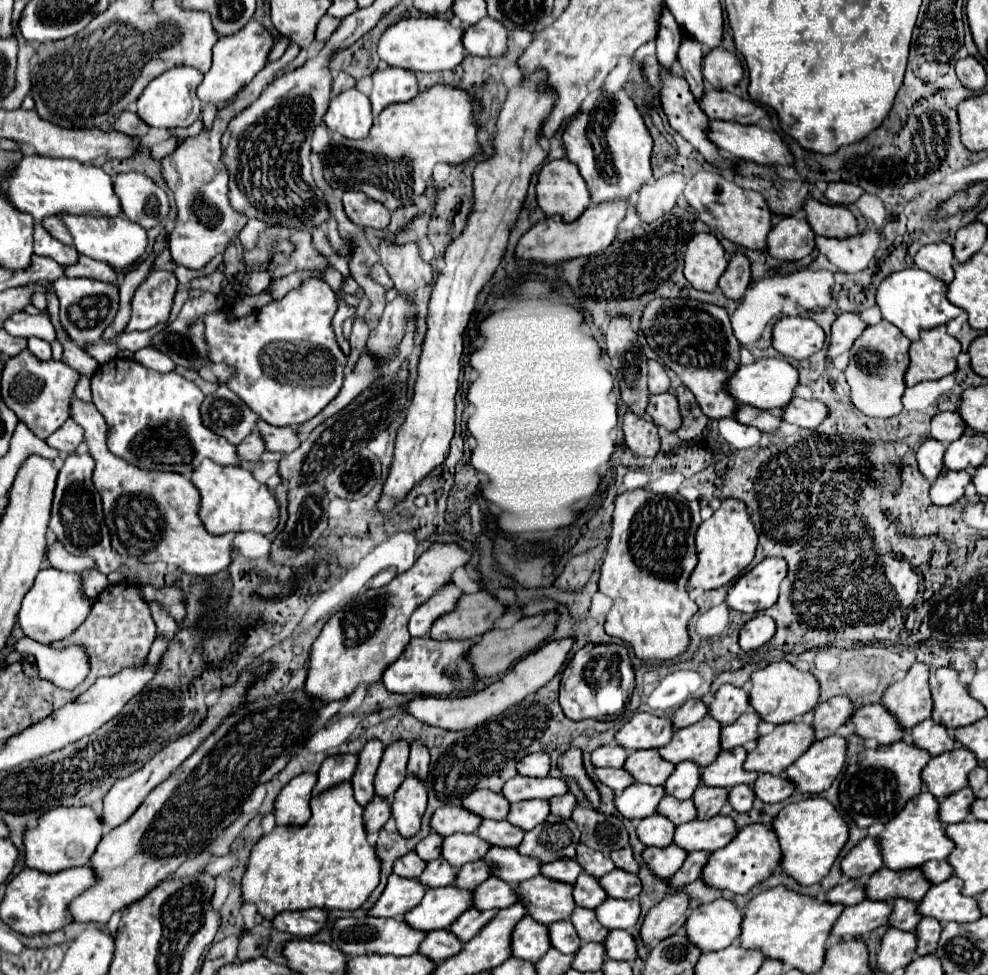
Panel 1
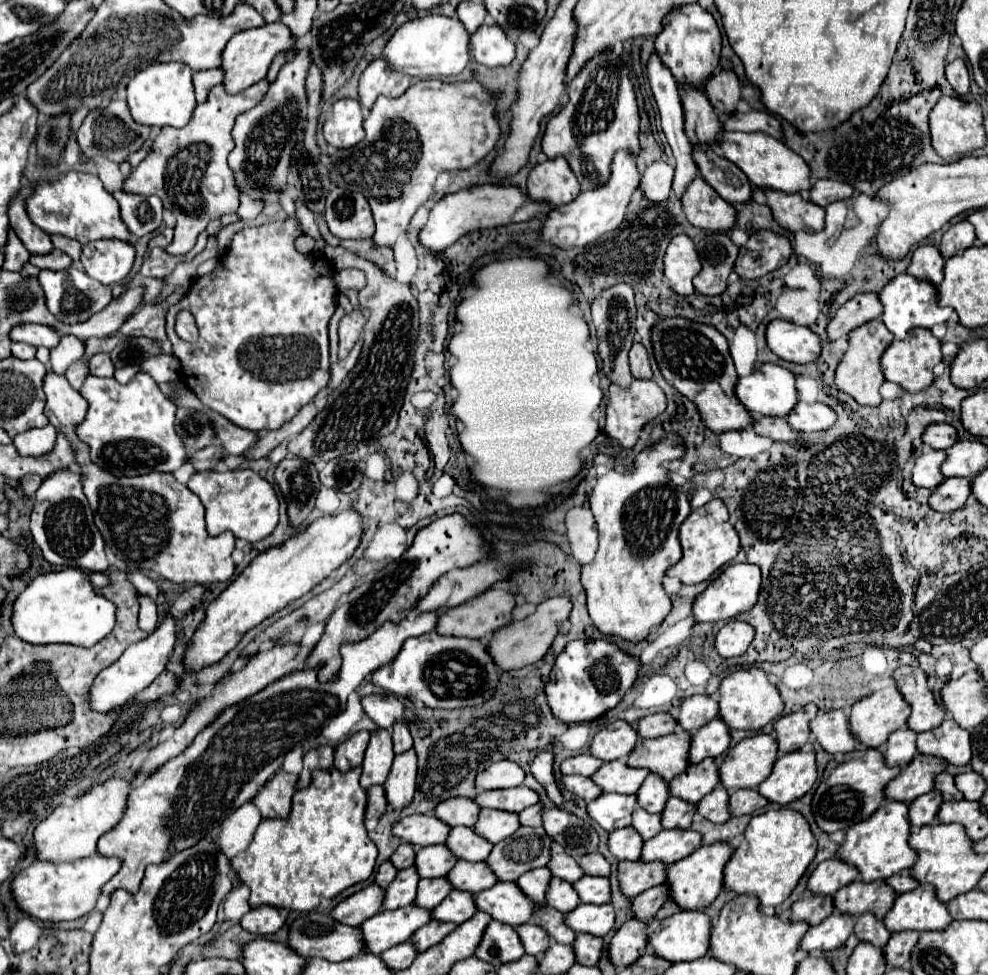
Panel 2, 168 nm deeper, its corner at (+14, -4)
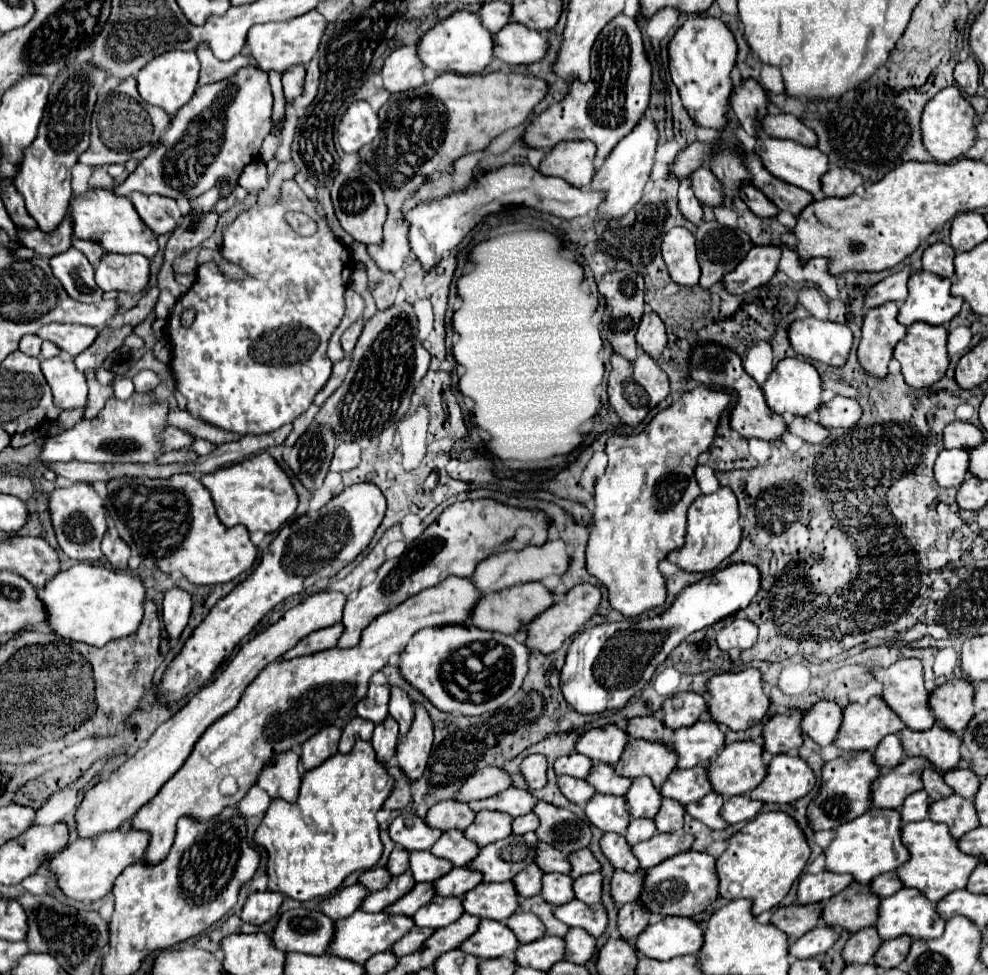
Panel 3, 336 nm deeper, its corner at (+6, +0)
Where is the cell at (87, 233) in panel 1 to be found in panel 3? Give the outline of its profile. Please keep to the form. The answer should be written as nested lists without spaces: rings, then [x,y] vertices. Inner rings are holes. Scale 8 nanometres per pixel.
[[[106,254],[96,268],[96,284],[104,290],[140,294],[150,282],[150,260],[140,254]]]

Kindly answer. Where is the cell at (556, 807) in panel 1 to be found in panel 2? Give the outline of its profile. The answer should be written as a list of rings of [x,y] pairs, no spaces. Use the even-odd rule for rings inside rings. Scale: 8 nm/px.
[[[534,804],[520,812],[520,824],[522,826],[542,826],[542,804]]]

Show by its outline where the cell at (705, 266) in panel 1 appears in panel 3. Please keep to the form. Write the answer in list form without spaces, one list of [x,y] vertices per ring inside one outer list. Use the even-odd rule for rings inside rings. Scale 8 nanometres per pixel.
[[[672,228],[662,238],[662,258],[676,284],[696,286],[700,278],[700,266],[696,260],[694,234],[686,228]]]

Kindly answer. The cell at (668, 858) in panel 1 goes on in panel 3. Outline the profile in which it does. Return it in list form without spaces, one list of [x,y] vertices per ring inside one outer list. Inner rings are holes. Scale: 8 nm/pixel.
[[[644,870],[634,872],[634,874],[614,872],[612,882],[610,882],[610,896],[612,896],[612,900],[618,906],[638,900],[638,892],[642,892],[642,880],[644,880]]]

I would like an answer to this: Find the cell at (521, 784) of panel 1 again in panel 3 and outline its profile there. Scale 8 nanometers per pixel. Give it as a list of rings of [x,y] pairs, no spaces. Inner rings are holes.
[[[508,788],[506,792],[500,792],[498,796],[490,796],[486,800],[476,800],[476,802],[470,802],[468,806],[474,812],[494,810],[494,812],[504,812],[504,814],[508,814],[512,818],[518,818],[522,814],[532,812],[534,804],[536,804],[536,798],[528,790]]]

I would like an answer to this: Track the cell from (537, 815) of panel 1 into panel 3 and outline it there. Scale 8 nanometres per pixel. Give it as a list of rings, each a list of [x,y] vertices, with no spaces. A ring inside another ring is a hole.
[[[478,812],[470,828],[464,830],[464,836],[472,840],[478,846],[486,846],[496,840],[504,840],[510,836],[512,828],[512,818],[504,816],[502,812]]]

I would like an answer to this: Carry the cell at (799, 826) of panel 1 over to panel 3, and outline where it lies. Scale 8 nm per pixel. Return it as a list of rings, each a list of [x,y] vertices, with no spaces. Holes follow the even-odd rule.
[[[766,812],[758,814],[752,822],[748,822],[742,830],[732,834],[728,838],[728,848],[718,856],[716,860],[716,874],[718,874],[718,894],[726,900],[734,898],[748,898],[752,900],[752,914],[758,916],[764,910],[772,910],[778,906],[778,902],[788,894],[794,880],[800,876],[800,872],[806,866],[806,860],[810,856],[810,846],[802,834],[802,830],[796,826],[796,822],[786,812]],[[732,884],[740,886],[738,894],[730,894],[728,888]]]

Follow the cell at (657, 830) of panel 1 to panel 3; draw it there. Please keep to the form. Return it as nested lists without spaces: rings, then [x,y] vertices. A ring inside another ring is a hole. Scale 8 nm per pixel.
[[[604,834],[600,838],[600,848],[608,862],[614,866],[614,870],[626,870],[626,872],[638,872],[638,860],[634,858],[630,844],[620,834]]]

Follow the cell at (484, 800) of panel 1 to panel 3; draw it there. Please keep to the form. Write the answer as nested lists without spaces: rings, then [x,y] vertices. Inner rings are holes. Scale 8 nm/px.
[[[444,800],[434,804],[424,820],[432,828],[448,832],[448,830],[466,830],[472,824],[474,816],[476,814],[470,812],[468,804],[458,804],[456,800]]]

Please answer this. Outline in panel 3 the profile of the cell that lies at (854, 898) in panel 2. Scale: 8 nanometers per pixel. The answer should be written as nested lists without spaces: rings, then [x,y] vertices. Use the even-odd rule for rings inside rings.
[[[852,882],[840,894],[832,896],[822,908],[822,920],[826,926],[842,928],[850,934],[874,926],[878,918],[880,898],[870,892],[870,886]]]

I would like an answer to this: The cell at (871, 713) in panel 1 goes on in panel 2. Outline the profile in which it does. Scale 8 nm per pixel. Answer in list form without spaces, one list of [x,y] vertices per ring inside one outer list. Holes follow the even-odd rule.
[[[844,710],[820,712],[810,722],[810,728],[814,732],[814,738],[830,754],[854,752],[860,746],[858,740],[854,740],[854,734],[850,732],[850,716]]]

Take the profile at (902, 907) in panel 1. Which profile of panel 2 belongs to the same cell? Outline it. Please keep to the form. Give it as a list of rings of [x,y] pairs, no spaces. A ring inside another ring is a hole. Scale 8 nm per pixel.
[[[864,912],[862,916],[856,918],[854,934],[856,934],[860,940],[872,942],[874,946],[880,946],[880,948],[886,946],[888,938],[892,936],[890,932],[886,932],[886,926],[882,924],[882,920],[878,920],[876,916],[870,916],[870,912]]]

